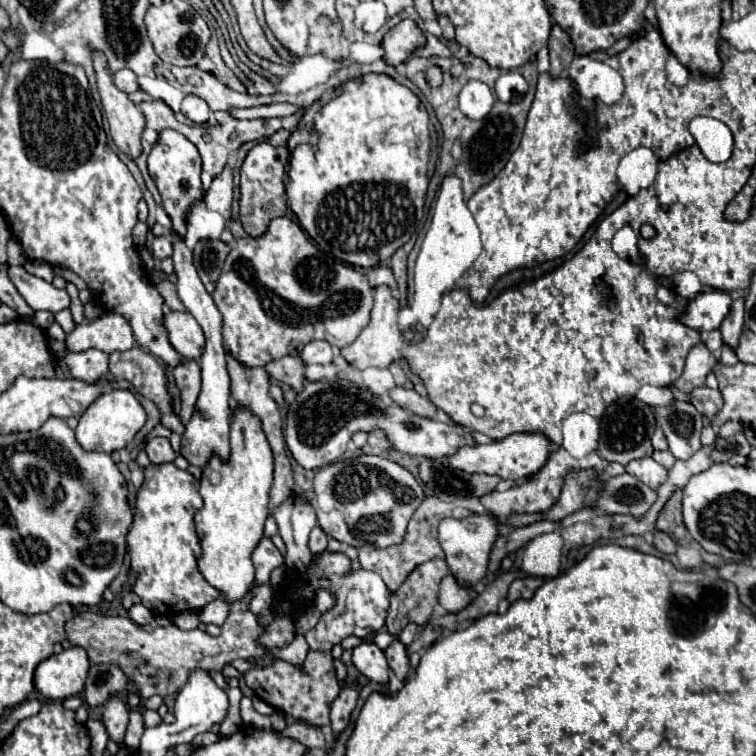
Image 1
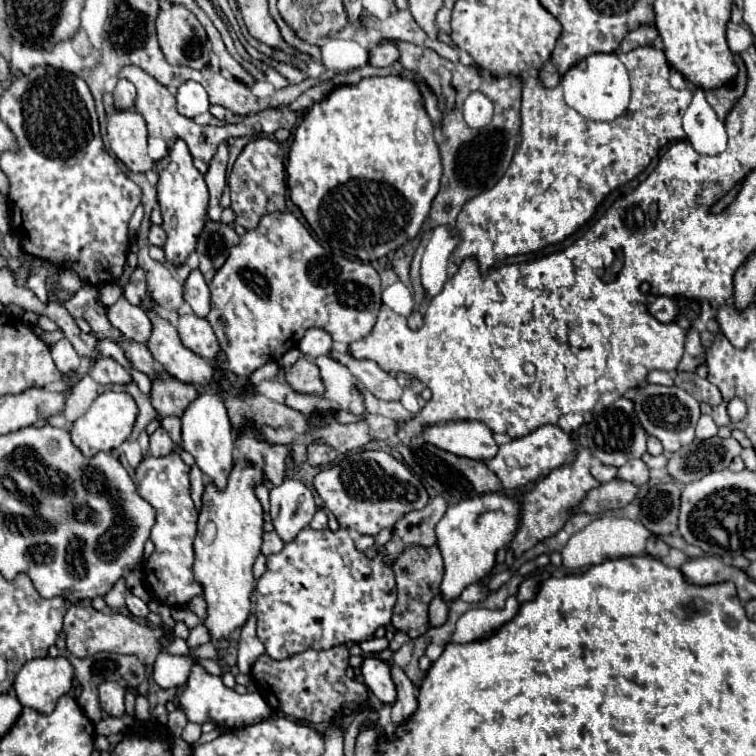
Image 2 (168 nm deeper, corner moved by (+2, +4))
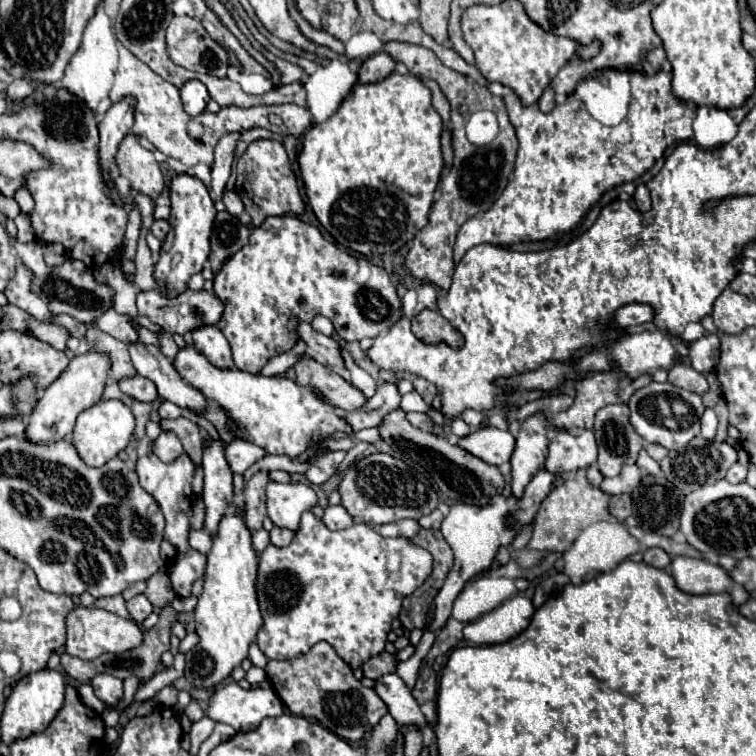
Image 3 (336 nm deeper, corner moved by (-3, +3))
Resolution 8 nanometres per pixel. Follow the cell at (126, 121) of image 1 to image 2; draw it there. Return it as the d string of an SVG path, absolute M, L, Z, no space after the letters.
M112 109L106 119L112 153L132 171L150 171L152 159L146 147L144 117L136 109Z

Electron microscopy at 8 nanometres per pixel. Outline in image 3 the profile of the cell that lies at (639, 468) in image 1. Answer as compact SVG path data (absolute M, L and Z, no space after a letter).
M625 464L621 468L621 472L615 476L615 478L605 478L601 482L601 490L605 494L611 494L611 496L619 496L619 494L631 494L633 488L637 488L641 482L641 472L635 464Z

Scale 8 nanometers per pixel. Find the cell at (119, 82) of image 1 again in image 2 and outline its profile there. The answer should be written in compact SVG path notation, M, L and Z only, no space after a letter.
M118 79L116 89L114 89L114 107L120 109L128 109L134 107L134 99L136 99L136 87L128 81L128 79Z

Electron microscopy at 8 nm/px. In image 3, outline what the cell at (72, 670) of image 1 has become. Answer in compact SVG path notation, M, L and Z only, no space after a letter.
M43 668L39 672L27 674L25 678L21 678L9 698L5 700L5 710L3 710L3 718L1 718L1 738L3 742L9 746L15 740L23 740L29 738L31 734L43 732L49 722L57 716L57 712L63 706L63 696L65 696L65 674L59 670L49 670Z

